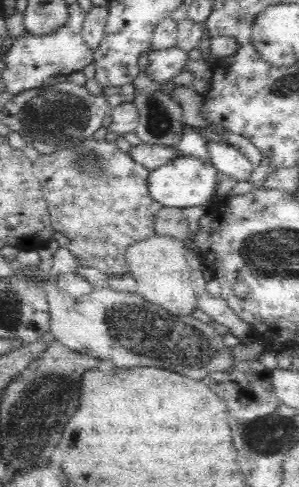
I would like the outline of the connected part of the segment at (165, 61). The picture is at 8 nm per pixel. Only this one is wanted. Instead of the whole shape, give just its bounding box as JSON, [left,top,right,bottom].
[146,46,189,84]

